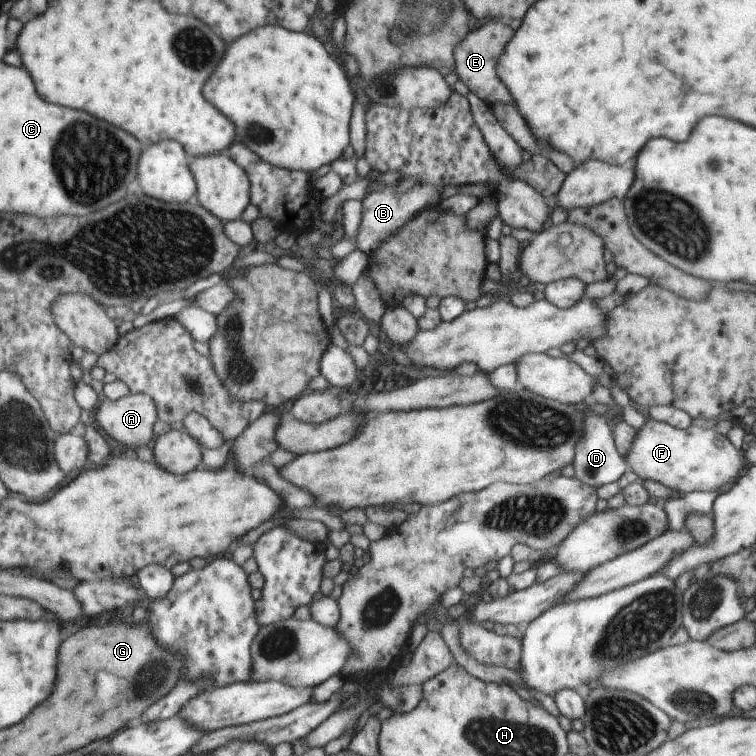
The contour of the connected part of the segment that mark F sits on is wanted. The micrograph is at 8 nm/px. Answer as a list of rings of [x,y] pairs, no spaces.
[[[649,416],[641,428],[636,430],[636,438],[632,440],[632,446],[625,459],[628,470],[634,472],[640,481],[658,482],[658,484],[663,484],[671,490],[680,491],[682,494],[694,491],[714,492],[720,490],[722,486],[734,484],[746,466],[746,458],[744,458],[742,450],[736,450],[736,446],[726,438],[726,435],[719,435],[715,429],[692,425],[685,429],[679,429]]]

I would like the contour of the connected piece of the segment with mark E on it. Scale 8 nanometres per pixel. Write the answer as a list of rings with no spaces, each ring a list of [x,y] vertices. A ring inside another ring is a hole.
[[[495,19],[477,30],[469,32],[464,40],[460,44],[456,44],[456,48],[454,48],[454,73],[458,76],[458,80],[464,82],[480,100],[484,100],[489,104],[504,102],[504,104],[514,105],[514,98],[510,96],[508,88],[500,82],[498,72],[496,72],[498,56],[504,52],[506,44],[514,36],[514,32],[515,30],[512,30],[505,21]]]

